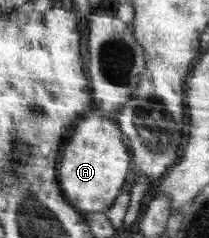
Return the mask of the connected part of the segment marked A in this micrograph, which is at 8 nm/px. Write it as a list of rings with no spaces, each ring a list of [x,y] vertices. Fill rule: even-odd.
[[[89,116],[75,126],[63,150],[63,192],[67,200],[87,213],[105,213],[119,196],[121,184],[128,178],[131,166],[129,152],[123,144],[123,134],[117,124],[105,116]]]

